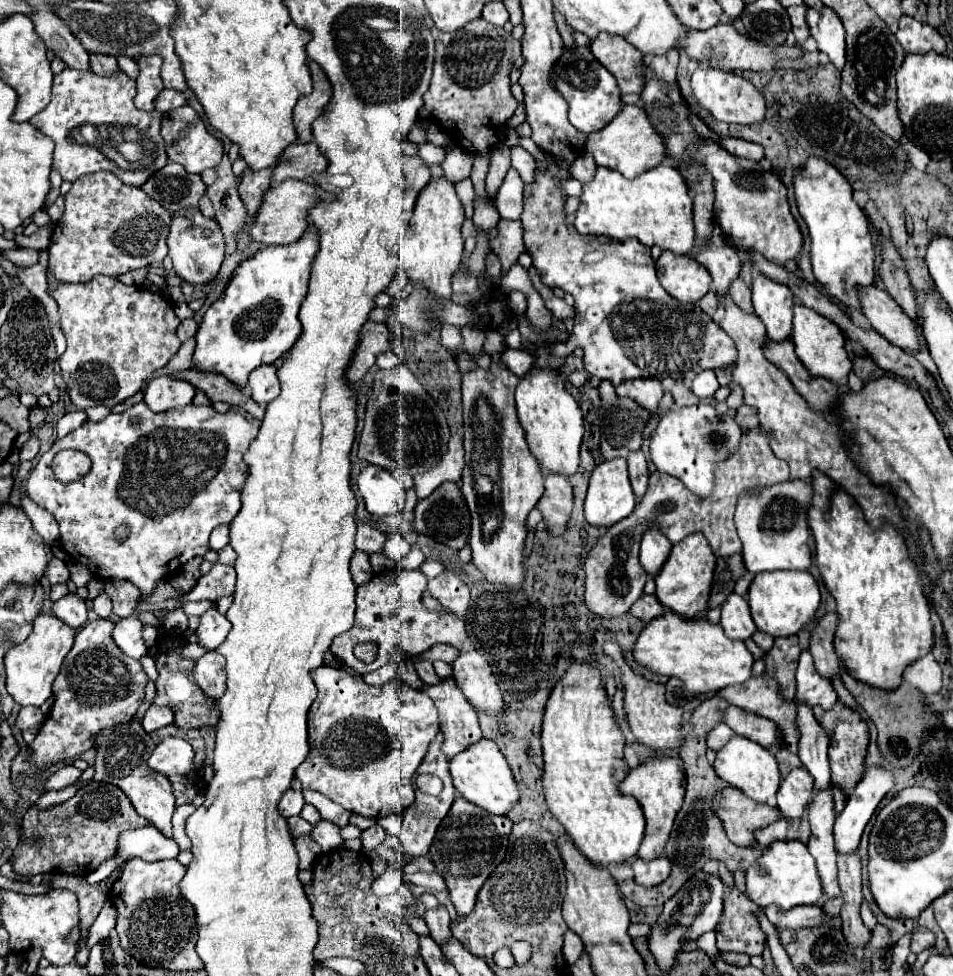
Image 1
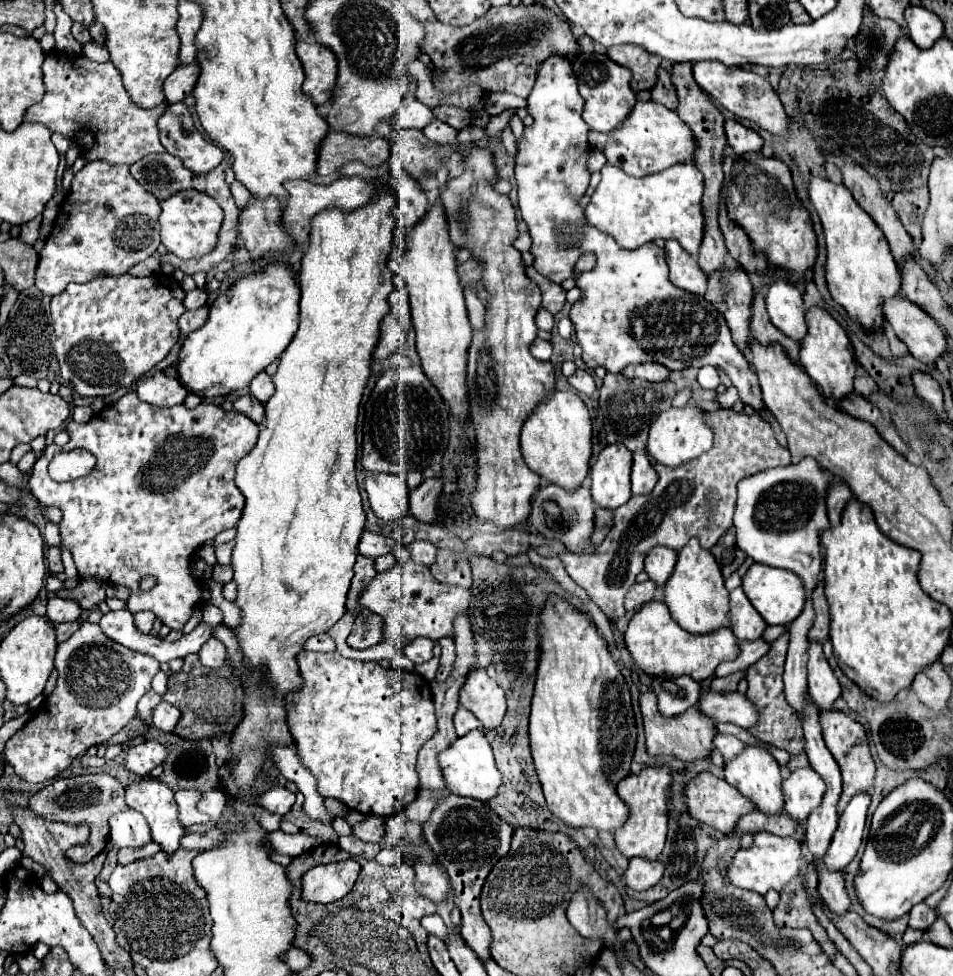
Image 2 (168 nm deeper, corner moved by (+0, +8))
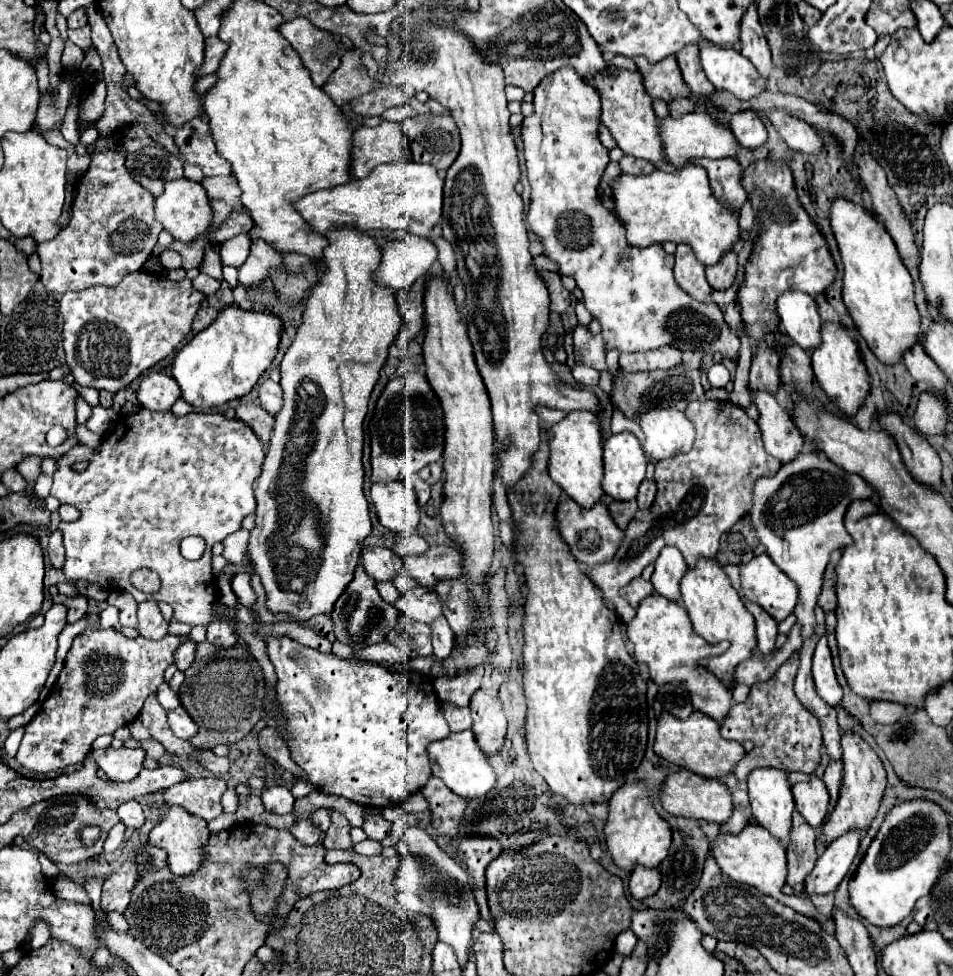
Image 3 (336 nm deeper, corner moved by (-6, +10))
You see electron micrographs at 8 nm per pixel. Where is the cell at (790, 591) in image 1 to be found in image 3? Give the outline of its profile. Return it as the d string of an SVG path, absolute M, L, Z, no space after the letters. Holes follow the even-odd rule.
M768 554L754 556L750 562L740 566L740 592L742 592L744 600L760 604L778 622L784 620L788 614L792 614L796 608L796 602L798 602L796 584L792 580L788 580L788 576L784 576L784 572L780 572L780 568L776 568L776 564L772 564Z

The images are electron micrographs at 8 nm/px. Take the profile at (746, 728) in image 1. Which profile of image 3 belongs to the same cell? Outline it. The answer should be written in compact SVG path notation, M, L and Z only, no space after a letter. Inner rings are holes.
M652 594L640 602L634 620L626 624L626 634L628 634L628 640L634 644L634 658L648 666L650 678L658 686L664 686L664 684L684 686L692 694L692 704L696 710L708 714L714 720L726 718L732 706L732 692L724 684L720 684L716 676L700 668L696 656L708 658L708 656L724 654L728 648L728 642L710 646L702 636L694 632L686 610L680 604L670 602L658 594Z

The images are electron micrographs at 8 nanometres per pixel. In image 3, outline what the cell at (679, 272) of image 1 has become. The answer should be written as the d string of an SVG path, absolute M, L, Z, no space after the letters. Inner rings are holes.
M678 244L676 248L676 266L674 266L676 282L696 300L708 300L712 288L704 276L704 264L694 256L688 244Z

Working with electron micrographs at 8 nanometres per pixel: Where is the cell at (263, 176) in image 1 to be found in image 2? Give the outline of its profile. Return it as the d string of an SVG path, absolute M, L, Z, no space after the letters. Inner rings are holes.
M252 196L250 202L242 208L238 220L240 242L254 260L262 258L268 252L294 246L288 234L284 234L280 228L280 214L282 204L276 196L270 198Z

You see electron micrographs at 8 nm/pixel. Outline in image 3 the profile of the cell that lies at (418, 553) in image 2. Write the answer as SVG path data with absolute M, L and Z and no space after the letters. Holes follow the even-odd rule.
M410 534L410 536L398 538L392 546L392 552L402 558L406 554L420 554L420 550L424 548L428 548L428 542L420 534Z

